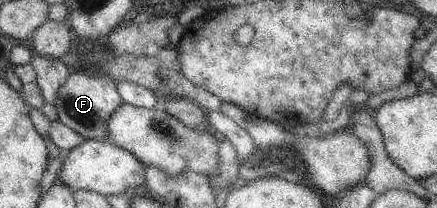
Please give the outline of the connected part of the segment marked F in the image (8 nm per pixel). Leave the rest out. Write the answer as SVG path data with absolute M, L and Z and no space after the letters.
M72 72L68 79L58 88L53 105L56 106L59 120L85 140L108 140L108 118L122 105L123 101L117 90L117 82L102 74Z

